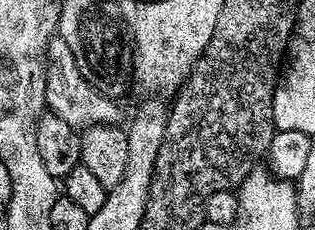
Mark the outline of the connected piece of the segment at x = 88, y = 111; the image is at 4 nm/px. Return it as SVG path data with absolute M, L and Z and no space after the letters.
M60 35L51 37L46 49L45 104L50 112L59 115L74 129L86 129L95 125L118 126L124 122L123 113L117 105L119 103L114 98L99 93L79 71L70 47Z

